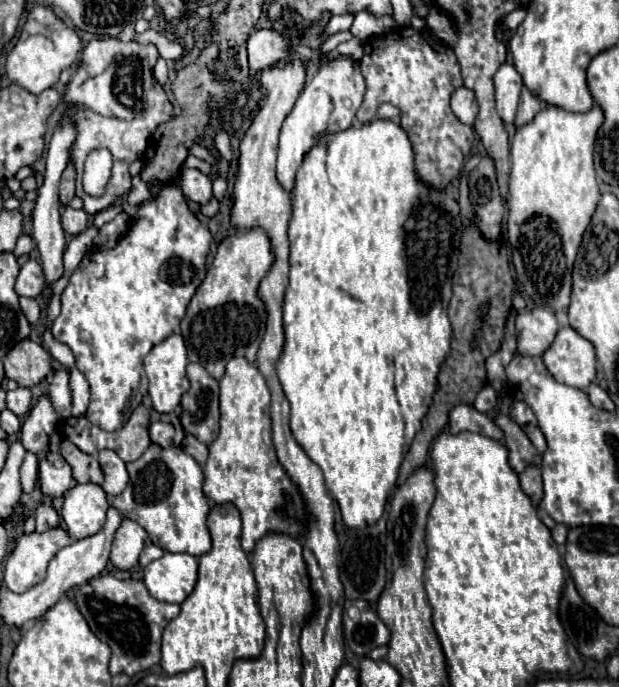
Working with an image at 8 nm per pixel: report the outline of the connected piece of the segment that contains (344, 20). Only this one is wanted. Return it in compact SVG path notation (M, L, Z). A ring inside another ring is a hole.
M331 16L329 22L323 26L323 34L325 36L331 36L335 32L341 32L341 30L349 30L353 24L353 16Z

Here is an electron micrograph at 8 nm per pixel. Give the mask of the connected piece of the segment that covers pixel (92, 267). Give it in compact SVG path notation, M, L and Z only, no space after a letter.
M163 186L161 192L145 202L131 220L129 232L115 248L105 252L87 252L61 296L61 314L53 324L55 340L67 344L75 356L75 366L91 386L89 420L109 432L121 428L131 412L131 400L143 382L143 360L149 350L179 330L187 304L205 278L205 258L209 254L211 234L189 210L179 186Z

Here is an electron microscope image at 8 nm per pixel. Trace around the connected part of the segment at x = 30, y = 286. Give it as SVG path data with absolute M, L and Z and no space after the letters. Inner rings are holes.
M29 260L23 264L19 276L17 276L17 284L15 284L15 292L19 296L29 296L29 298L39 298L45 290L45 276L43 276L43 268L37 260Z

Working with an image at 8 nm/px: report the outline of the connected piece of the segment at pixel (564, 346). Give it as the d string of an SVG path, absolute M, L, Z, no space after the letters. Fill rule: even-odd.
M571 326L559 328L553 344L543 352L541 358L543 358L545 366L547 366L547 370L553 374L553 378L559 384L567 384L567 386L583 390L595 380L595 348L593 348L593 344L589 340L579 336Z

